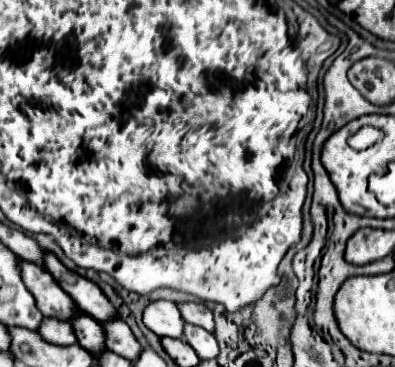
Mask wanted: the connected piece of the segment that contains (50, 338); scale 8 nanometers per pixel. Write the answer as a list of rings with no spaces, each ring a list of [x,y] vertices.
[[[46,317],[44,323],[40,325],[40,331],[38,331],[38,333],[40,333],[48,343],[54,343],[54,345],[74,345],[74,343],[76,343],[72,325],[70,325],[70,323],[64,323],[64,321],[60,321],[60,319]]]

